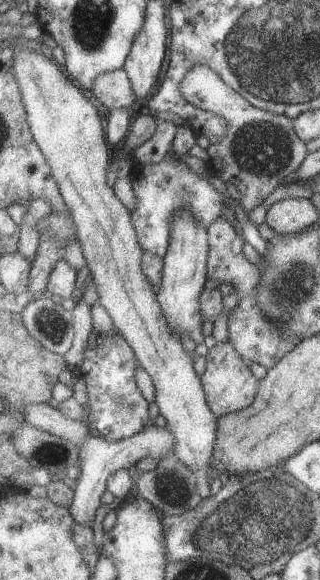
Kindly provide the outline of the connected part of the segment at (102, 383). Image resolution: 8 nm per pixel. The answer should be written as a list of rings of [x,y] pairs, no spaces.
[[[94,331],[86,355],[81,372],[88,383],[91,404],[88,423],[96,433],[111,442],[119,442],[142,433],[147,428],[148,421],[152,419],[152,413],[150,413],[150,401],[144,397],[142,389],[138,387],[136,371],[142,365],[128,338],[120,331],[115,333],[114,337]]]

